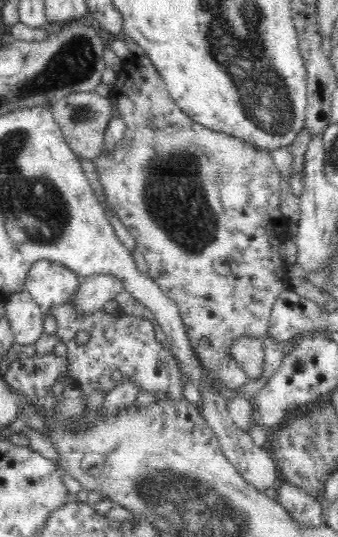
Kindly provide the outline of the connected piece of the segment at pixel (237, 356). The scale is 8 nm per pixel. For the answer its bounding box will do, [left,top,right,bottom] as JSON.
[229,336,265,379]

